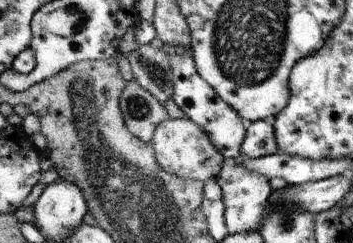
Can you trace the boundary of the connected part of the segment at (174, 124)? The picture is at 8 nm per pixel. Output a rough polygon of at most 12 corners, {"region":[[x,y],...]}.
{"region":[[187,116],[159,123],[159,165],[206,182],[224,167],[205,130]]}

